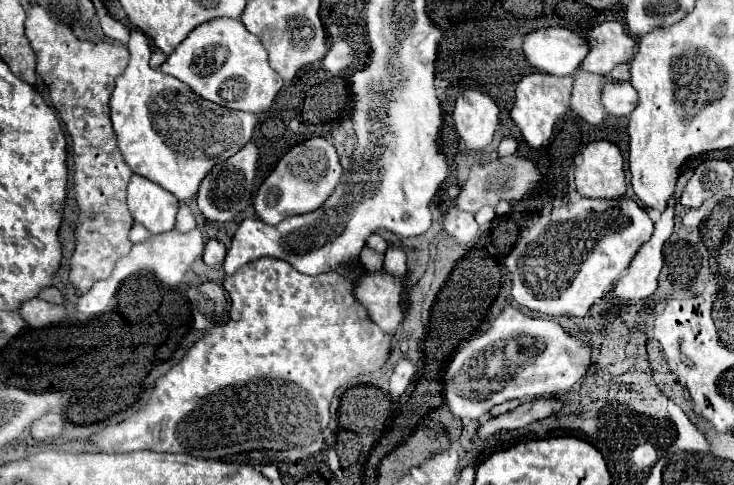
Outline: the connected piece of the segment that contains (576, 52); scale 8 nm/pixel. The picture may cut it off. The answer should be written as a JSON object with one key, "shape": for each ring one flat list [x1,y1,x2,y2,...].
{"shape":[[540,28,524,38,526,60,546,74,574,76,586,54,586,38,566,28]]}

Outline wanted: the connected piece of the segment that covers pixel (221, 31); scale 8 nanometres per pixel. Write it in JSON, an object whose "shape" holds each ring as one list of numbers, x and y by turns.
{"shape":[[216,18,200,24,176,46,160,70,188,84,204,100,254,114,268,110,282,88,280,76,268,62,266,48,238,18]]}

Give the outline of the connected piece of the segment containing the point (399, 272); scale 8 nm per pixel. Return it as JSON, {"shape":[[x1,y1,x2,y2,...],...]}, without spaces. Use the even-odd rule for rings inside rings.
{"shape":[[388,246,386,254,384,254,384,266,386,272,392,276,404,276,406,274,406,254,398,248]]}

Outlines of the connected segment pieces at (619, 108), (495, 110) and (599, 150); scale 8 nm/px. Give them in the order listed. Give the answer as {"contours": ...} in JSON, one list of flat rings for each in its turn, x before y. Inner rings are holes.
{"contours":[[[604,76,602,104,612,116,630,116,632,108,636,108,636,90,630,82,612,82]],[[464,90,454,108,456,132,470,150,484,150,492,144,498,128,500,108,492,96,480,90]],[[594,141,582,150,576,166,576,190,584,198,618,200,626,194,625,159,609,141]]]}

